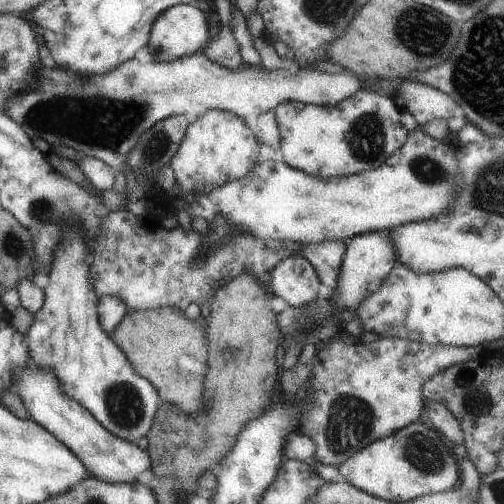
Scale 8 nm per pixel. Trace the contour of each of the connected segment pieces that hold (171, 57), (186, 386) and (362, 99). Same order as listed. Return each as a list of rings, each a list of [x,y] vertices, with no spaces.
[[[181,4],[165,10],[153,24],[149,41],[149,52],[153,61],[169,63],[184,56],[193,55],[210,42],[208,22],[202,10],[196,4]]]
[[[163,306],[154,310],[129,310],[119,325],[109,332],[109,337],[124,352],[132,368],[154,385],[163,402],[176,406],[184,414],[192,414],[202,410],[203,402],[204,407],[207,403],[203,394],[203,381],[208,368],[206,327],[207,318],[202,315],[192,320],[175,306]]]
[[[368,89],[356,91],[336,106],[284,101],[274,112],[283,162],[321,179],[377,169],[406,142],[409,133],[400,121],[401,110],[393,97]]]

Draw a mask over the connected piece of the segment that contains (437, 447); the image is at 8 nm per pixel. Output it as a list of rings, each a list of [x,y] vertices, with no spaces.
[[[424,420],[407,424],[390,436],[375,440],[337,466],[339,478],[368,494],[403,503],[430,493],[443,493],[461,478],[461,466],[452,446]]]

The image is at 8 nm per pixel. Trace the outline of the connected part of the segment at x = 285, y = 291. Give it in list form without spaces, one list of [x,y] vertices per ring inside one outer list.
[[[300,255],[281,260],[270,274],[272,294],[286,300],[291,307],[303,307],[318,296],[321,284],[315,268]]]

